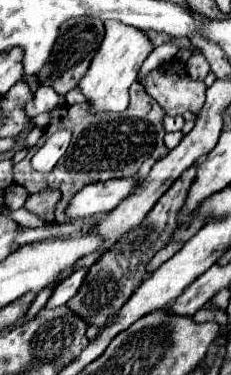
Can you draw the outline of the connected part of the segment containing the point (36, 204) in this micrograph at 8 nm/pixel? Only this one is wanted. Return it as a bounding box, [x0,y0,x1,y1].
[24,188,62,222]

